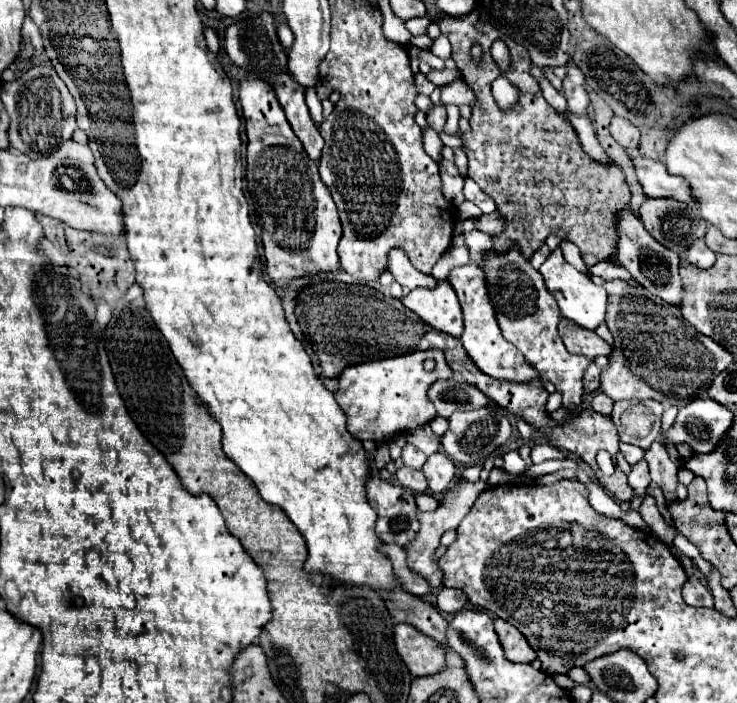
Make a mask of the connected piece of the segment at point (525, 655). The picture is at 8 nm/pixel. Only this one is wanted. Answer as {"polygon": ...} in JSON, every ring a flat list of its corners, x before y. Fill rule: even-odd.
{"polygon":[[495,618,495,632,499,636,499,642,503,644,503,652,507,656,507,660,511,662,533,662,535,650,527,644,525,636,513,628,509,622]]}

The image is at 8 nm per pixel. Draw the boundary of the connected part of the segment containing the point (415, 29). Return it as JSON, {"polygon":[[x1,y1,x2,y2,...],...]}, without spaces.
{"polygon":[[421,16,421,18,411,18,411,20,407,20,407,22,405,22,407,30,409,30,413,36,417,36,417,34,425,34,429,24,431,24,431,20,429,20,427,16]]}

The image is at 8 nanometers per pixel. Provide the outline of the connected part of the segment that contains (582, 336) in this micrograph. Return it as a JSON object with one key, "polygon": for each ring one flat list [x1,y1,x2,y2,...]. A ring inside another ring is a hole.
{"polygon":[[561,318,561,322,559,322,559,336,563,338,565,348,571,354,583,354,591,360,595,360,597,356,611,354,611,346,605,344,595,332,579,328,577,324,571,324,571,320,567,320,567,318]]}

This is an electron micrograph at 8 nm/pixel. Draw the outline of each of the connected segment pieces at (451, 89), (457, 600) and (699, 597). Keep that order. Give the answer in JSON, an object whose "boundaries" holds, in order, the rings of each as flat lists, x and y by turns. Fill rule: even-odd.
{"boundaries":[[[453,80,453,82,441,86,441,102,455,104,455,106,461,106,461,104,471,106,475,102,475,94,463,80]],[[441,588,437,594,437,608,447,614,455,614,467,608,467,596,457,588]],[[697,574,689,576,683,584,683,600,689,606,705,606,705,608,713,608,713,596,711,590,701,582,701,578]]]}

